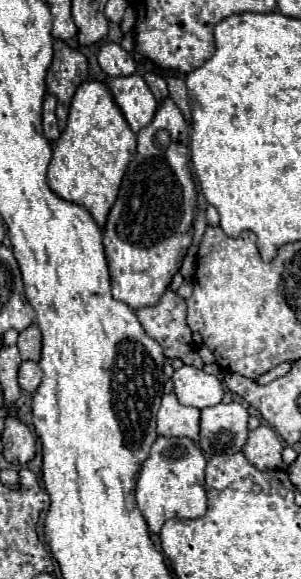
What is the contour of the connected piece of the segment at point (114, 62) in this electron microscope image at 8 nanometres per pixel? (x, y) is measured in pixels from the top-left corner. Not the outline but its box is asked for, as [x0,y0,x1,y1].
[98,42,136,78]

